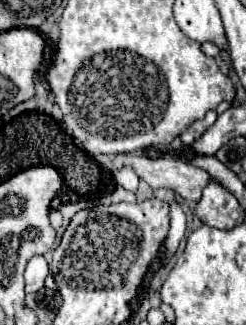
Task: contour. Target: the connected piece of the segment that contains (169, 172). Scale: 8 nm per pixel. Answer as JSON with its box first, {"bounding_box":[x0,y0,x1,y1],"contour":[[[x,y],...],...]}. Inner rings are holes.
{"bounding_box":[111,155,209,201],"contour":[[[115,155],[111,171],[131,167],[151,187],[165,187],[175,191],[187,201],[199,201],[201,191],[209,181],[209,173],[183,159],[173,157],[141,157],[141,155]]]}

